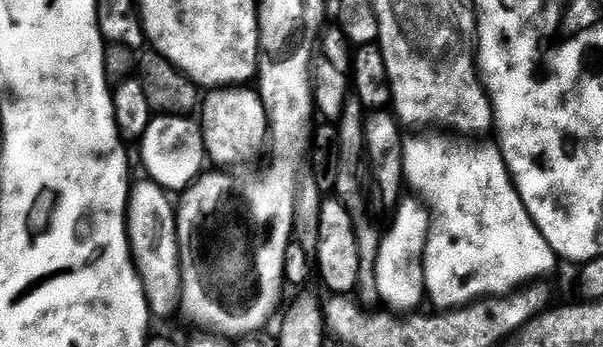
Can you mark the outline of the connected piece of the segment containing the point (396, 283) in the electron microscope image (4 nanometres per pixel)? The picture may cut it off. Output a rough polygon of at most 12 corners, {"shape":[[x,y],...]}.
{"shape":[[399,207],[379,242],[381,302],[400,315],[426,297],[424,251],[431,214]]}

